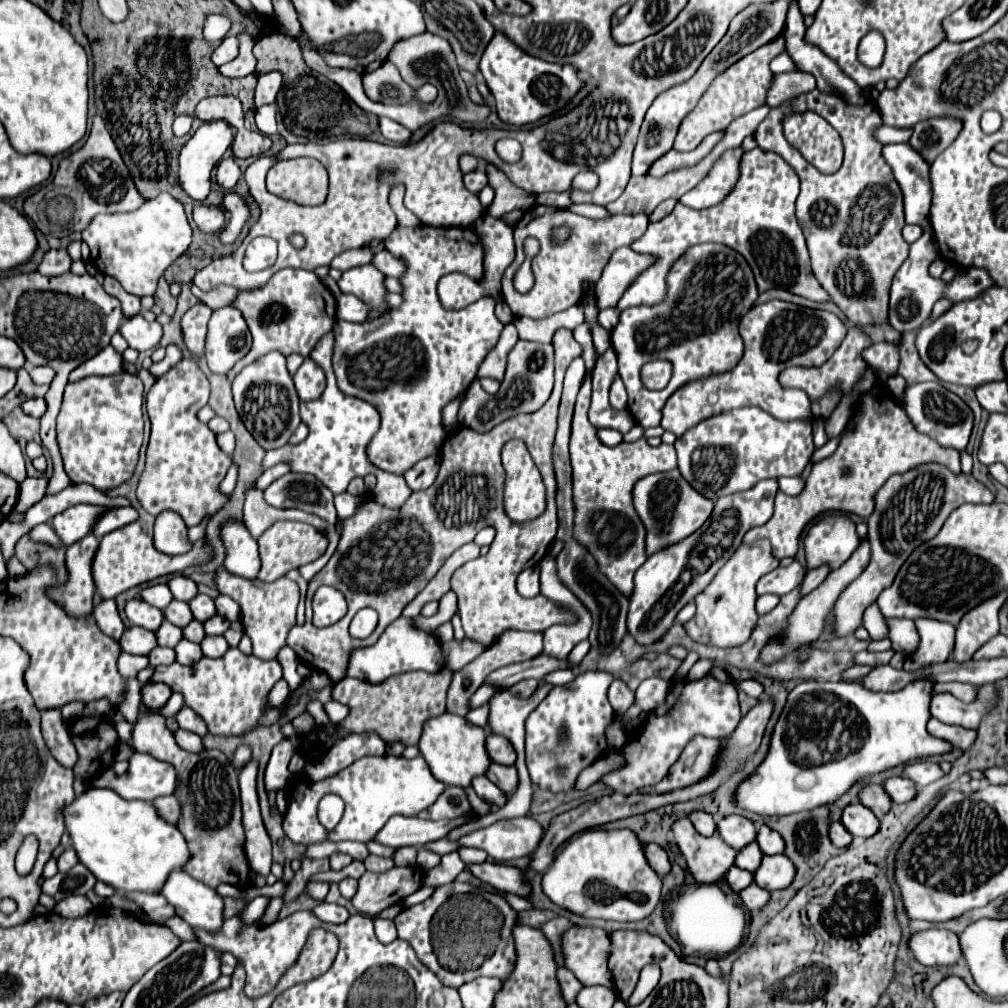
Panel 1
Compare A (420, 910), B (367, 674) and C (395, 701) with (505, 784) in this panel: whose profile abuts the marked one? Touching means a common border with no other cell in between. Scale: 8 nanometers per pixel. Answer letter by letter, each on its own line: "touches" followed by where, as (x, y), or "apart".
A: apart
B: apart
C: apart

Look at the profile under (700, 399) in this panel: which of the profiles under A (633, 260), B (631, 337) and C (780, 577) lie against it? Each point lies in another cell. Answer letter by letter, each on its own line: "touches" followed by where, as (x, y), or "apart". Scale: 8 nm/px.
A: apart
B: touches (712, 373)
C: apart

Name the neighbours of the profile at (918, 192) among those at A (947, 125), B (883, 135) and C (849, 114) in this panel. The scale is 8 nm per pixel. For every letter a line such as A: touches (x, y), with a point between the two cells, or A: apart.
A: touches (919, 153)
B: touches (895, 142)
C: touches (897, 182)

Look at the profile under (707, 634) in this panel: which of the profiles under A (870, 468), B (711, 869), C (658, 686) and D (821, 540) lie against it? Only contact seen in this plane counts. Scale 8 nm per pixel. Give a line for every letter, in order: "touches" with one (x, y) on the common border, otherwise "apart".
A: touches (770, 544)
B: apart
C: apart
D: apart

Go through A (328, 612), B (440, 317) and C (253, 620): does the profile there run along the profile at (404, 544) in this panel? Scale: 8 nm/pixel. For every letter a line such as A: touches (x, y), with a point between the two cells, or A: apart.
A: touches (336, 621)
B: touches (441, 444)
C: touches (288, 633)

